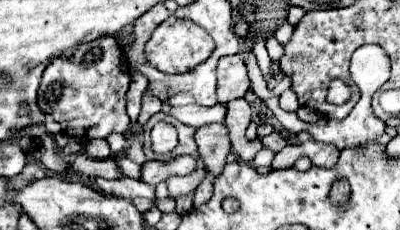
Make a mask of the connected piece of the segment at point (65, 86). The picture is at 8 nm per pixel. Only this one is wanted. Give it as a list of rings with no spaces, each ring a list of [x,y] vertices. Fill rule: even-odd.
[[[98,37],[90,43],[80,43],[72,57],[52,59],[42,75],[38,89],[38,107],[50,113],[66,135],[72,137],[106,137],[112,131],[126,135],[126,155],[134,163],[144,163],[138,133],[130,131],[130,117],[126,113],[126,91],[130,85],[130,71],[124,51],[114,37]]]

